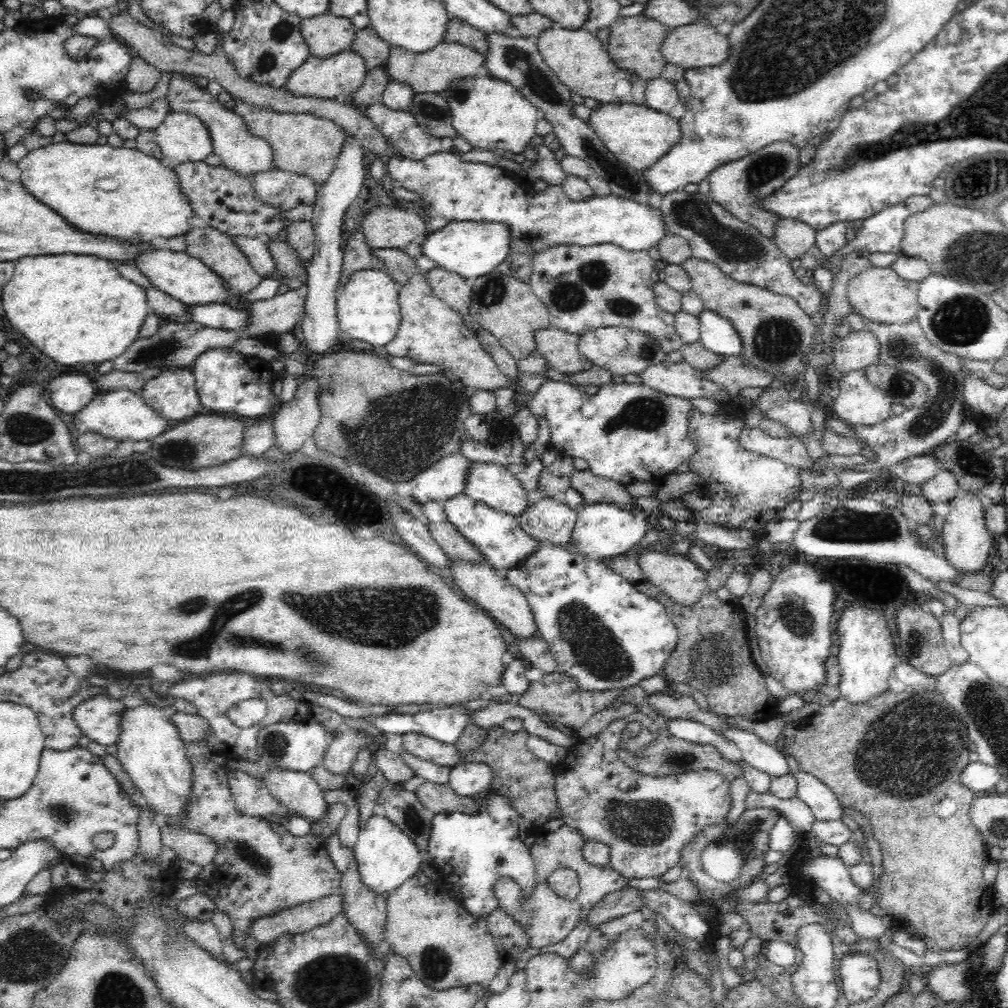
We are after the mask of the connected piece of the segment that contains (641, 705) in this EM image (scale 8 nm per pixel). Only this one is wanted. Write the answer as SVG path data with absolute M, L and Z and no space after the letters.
M634 685L627 689L623 689L621 694L624 696L624 703L636 704L636 706L638 706L638 711L641 711L644 715L652 718L652 720L658 724L658 727L660 727L660 736L658 736L658 740L656 740L654 744L650 744L650 746L644 749L637 757L634 757L634 755L628 755L628 751L625 751L622 745L640 734L642 731L642 723L629 722L626 724L624 730L622 730L621 742L620 744L615 745L615 748L617 757L629 770L654 777L666 777L689 771L707 769L720 773L720 775L723 775L730 783L734 782L734 780L738 780L738 778L744 778L744 774L746 774L744 768L740 767L738 763L734 763L732 760L724 758L717 751L716 747L712 745L696 745L675 738L672 733L670 733L668 727L669 720L650 707L650 704L646 702L648 694L640 686Z

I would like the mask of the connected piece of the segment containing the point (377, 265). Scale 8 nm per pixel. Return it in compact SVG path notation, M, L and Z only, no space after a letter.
M360 231L350 234L344 246L339 288L344 287L348 278L358 270L383 269L384 264L373 256L373 250L367 246L364 234Z

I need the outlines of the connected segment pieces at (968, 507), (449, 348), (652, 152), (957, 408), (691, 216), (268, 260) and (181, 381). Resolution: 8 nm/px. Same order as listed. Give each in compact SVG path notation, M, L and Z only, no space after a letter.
M963 492L948 502L950 512L945 516L941 531L943 540L944 557L962 573L976 573L988 558L988 550L995 546L995 537L986 526L982 498L976 492Z
M417 272L410 279L399 288L400 324L394 338L384 346L388 355L438 366L474 391L512 389L512 381L498 371L492 358L480 347L474 335L474 326L432 293L424 274Z
M624 101L605 103L592 109L584 123L596 133L609 153L634 170L647 171L680 140L679 121L669 117L667 113L644 107L643 104Z
M856 313L846 319L852 331L870 331L876 336L879 350L879 363L908 374L916 375L925 385L929 395L927 401L918 409L906 409L900 415L870 426L852 426L855 436L872 450L874 468L877 470L891 467L911 456L926 455L935 450L948 436L958 432L963 423L963 390L965 370L980 372L980 376L990 372L990 366L984 362L964 359L956 354L944 352L931 344L916 318L901 325L874 322Z
M672 191L662 195L659 209L668 235L682 236L689 243L691 257L716 264L724 275L737 282L792 298L808 316L812 316L822 304L821 296L812 296L818 292L814 292L810 285L801 284L793 274L787 256L779 250L775 241L760 235L748 223L736 219L707 194Z
M259 235L253 238L236 236L232 239L235 241L235 246L243 252L243 256L261 277L274 272L274 260L268 249L268 241L272 238Z
M187 368L162 370L156 378L145 381L139 394L156 414L178 424L191 419L200 410L196 381Z

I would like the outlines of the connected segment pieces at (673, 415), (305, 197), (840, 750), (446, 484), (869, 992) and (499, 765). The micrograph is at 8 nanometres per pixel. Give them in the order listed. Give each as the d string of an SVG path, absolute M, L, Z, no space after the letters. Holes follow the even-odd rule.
M546 380L541 385L540 388L534 393L534 398L529 402L526 407L532 411L539 418L545 418L548 422L550 428L550 447L554 448L558 452L563 452L563 454L568 454L568 456L576 456L576 458L584 458L588 462L588 469L594 476L599 476L602 478L607 478L608 480L619 482L623 485L634 484L634 482L655 482L660 480L665 475L670 472L677 471L680 464L686 465L687 461L690 460L695 454L694 436L690 434L690 403L688 399L678 398L673 396L668 396L667 394L662 394L642 383L640 384L628 384L619 383L603 384L597 390L594 395L584 394L583 388L576 388L564 381L550 381Z
M274 168L264 173L248 174L246 179L250 181L254 197L260 203L268 203L282 211L300 204L315 204L318 188L311 178L304 175Z
M886 691L862 704L847 702L840 694L837 700L820 708L814 718L802 720L794 740L784 750L783 744L781 736L776 748L783 755L792 754L798 760L800 771L812 774L828 785L843 809L858 811L868 820L870 833L881 849L883 868L878 903L886 916L900 914L907 918L918 932L932 938L940 949L965 948L966 942L972 941L984 924L989 923L988 918L996 907L993 902L982 902L984 894L989 892L982 872L990 860L983 837L969 815L976 794L960 779L960 774L969 764L969 740L961 715L937 691ZM902 694L912 696L898 702ZM944 800L956 804L956 810L950 816L940 816L936 812L936 806Z
M460 452L445 456L438 460L436 464L428 466L426 470L422 470L410 481L407 481L413 500L417 504L424 505L428 502L443 502L462 493L462 490L464 490L464 476L468 472L468 466L470 466L470 461Z
M867 952L845 954L837 972L842 994L850 1002L862 1002L876 994L880 980L878 967Z
M501 726L488 730L488 740L480 750L468 752L464 756L467 763L484 764L492 772L489 790L495 790L511 800L511 805L524 817L529 824L538 823L541 819L556 819L558 801L555 795L554 767L538 758L528 748L528 733L507 732Z

